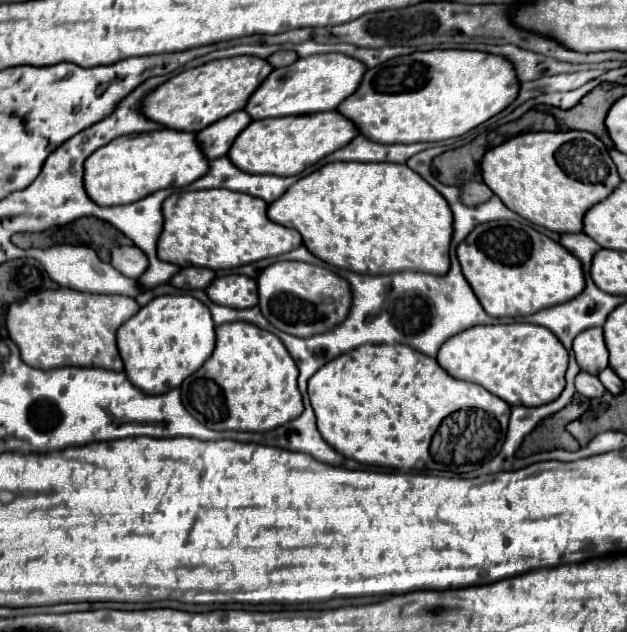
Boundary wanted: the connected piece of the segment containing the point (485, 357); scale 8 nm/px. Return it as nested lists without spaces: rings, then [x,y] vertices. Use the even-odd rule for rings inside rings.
[[[521,322],[473,326],[449,338],[437,354],[439,366],[449,376],[475,382],[511,406],[543,406],[553,402],[565,388],[567,360],[569,354],[553,332]]]

